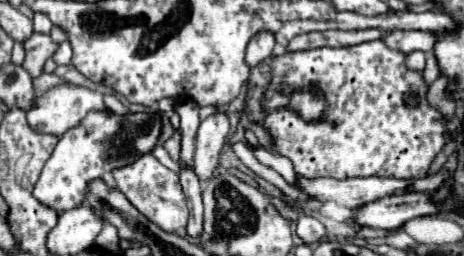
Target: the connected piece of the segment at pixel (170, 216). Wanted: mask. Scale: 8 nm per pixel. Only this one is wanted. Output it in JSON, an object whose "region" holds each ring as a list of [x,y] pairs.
{"region":[[[146,153],[140,155],[134,163],[118,167],[112,171],[112,177],[116,181],[116,187],[128,197],[128,201],[146,215],[152,223],[156,223],[160,229],[168,233],[176,233],[180,237],[186,237],[186,223],[188,223],[188,207],[186,197],[180,187],[178,173],[164,167],[154,155]]]}

